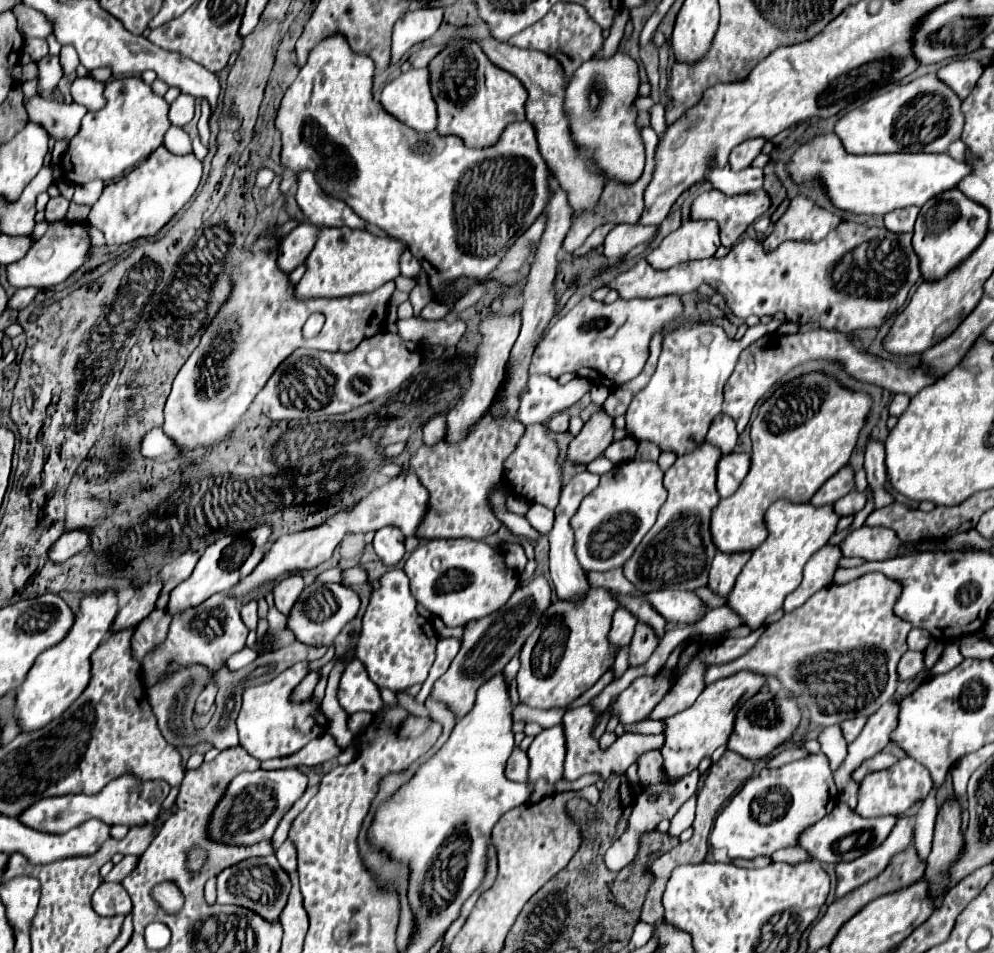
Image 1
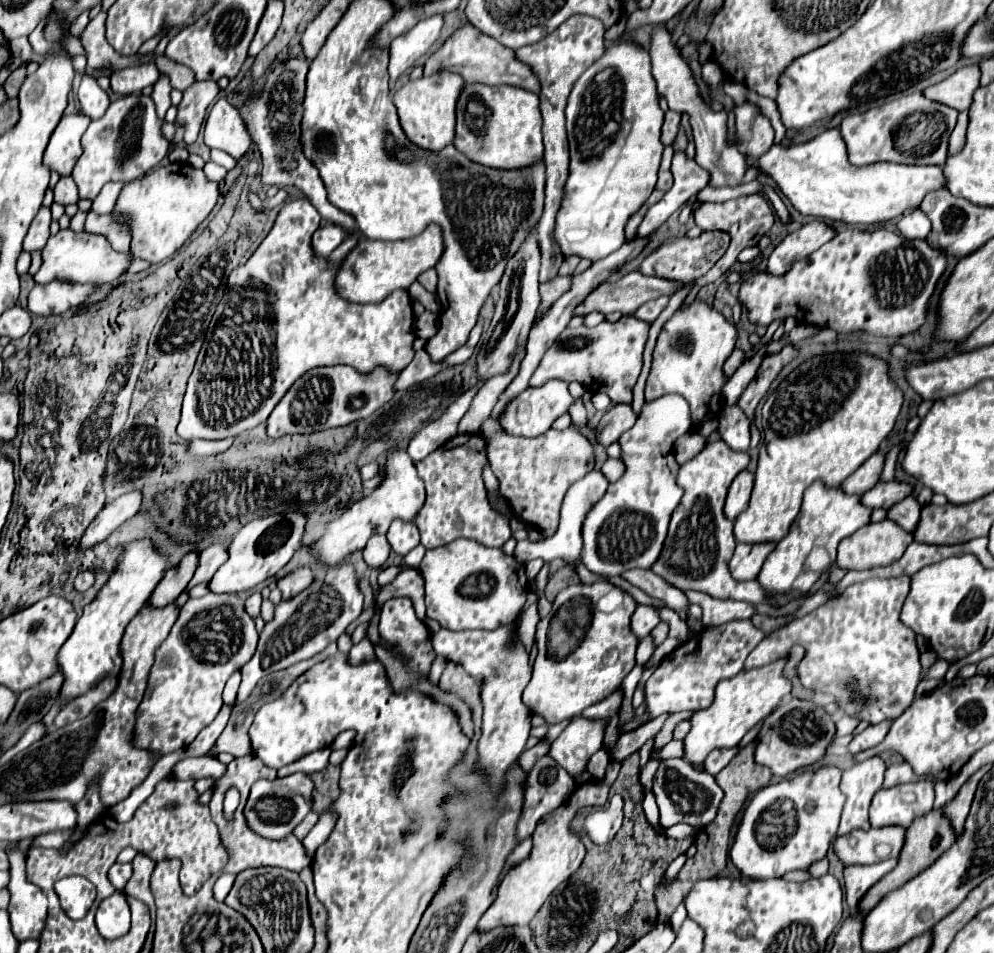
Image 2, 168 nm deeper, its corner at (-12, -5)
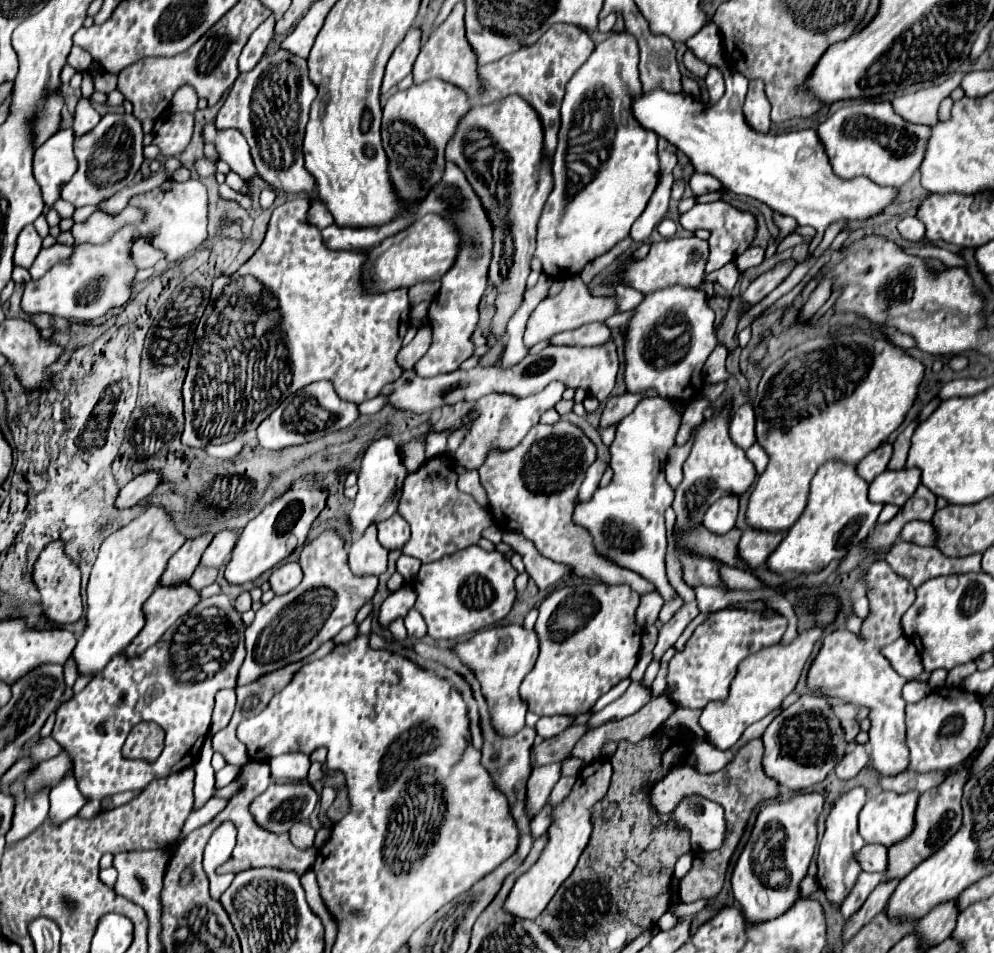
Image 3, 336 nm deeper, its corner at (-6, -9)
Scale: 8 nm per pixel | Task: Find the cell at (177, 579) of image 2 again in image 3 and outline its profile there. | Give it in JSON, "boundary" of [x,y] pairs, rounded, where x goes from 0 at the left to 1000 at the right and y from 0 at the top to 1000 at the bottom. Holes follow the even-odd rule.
{"boundary":[[[206,560],[194,567],[188,567],[178,579],[176,583],[172,583],[168,598],[162,604],[162,615],[178,615],[182,611],[188,611],[192,607],[192,602],[196,600],[208,571],[212,569],[214,560]]]}

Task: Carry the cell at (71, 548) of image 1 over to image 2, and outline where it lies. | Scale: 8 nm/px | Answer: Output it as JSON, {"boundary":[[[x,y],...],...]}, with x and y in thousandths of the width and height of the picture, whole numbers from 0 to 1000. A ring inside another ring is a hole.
{"boundary":[[[134,514],[134,516],[120,520],[112,529],[108,529],[102,535],[102,539],[86,556],[81,565],[81,575],[96,573],[98,569],[106,567],[114,556],[118,556],[126,546],[134,544],[142,533],[142,525],[144,525],[144,518],[140,514]]]}

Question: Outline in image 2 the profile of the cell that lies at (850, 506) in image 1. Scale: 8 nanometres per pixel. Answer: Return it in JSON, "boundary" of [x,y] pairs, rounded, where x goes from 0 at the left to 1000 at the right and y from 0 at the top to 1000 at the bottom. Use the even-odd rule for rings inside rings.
{"boundary":[[[882,506],[882,510],[878,510],[874,516],[868,518],[868,529],[874,533],[890,533],[894,535],[898,529],[902,529],[904,525],[908,525],[910,520],[919,518],[919,510],[912,506]]]}

